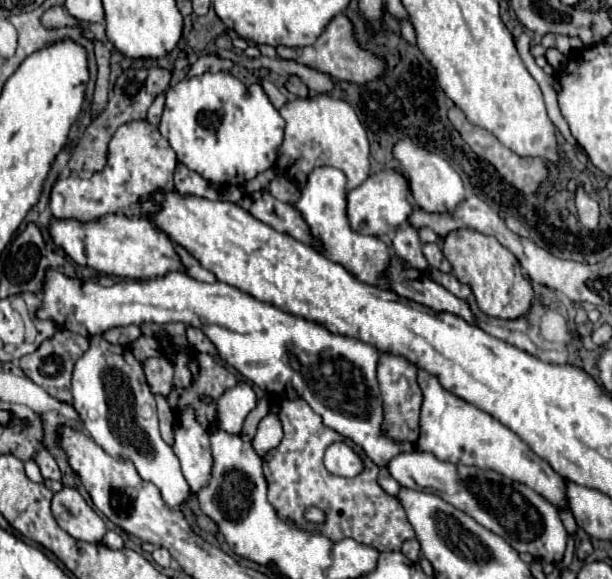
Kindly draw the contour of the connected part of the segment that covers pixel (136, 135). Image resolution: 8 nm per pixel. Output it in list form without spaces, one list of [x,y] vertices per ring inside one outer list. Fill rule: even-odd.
[[[129,121],[121,125],[113,139],[109,141],[107,149],[107,165],[93,173],[91,179],[83,177],[61,177],[51,191],[51,203],[49,209],[55,219],[77,219],[81,223],[87,221],[99,221],[101,217],[109,213],[123,213],[127,217],[151,217],[161,209],[161,205],[155,199],[155,193],[169,193],[175,191],[173,185],[173,171],[177,167],[175,151],[171,151],[169,143],[159,135],[159,129],[147,121]]]

